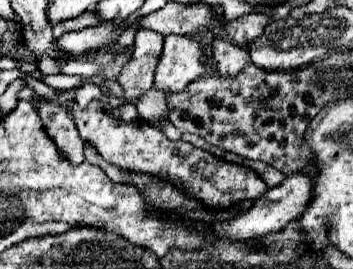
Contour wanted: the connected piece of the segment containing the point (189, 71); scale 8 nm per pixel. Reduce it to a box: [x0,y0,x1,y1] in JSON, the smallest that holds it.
[154,36,210,92]

